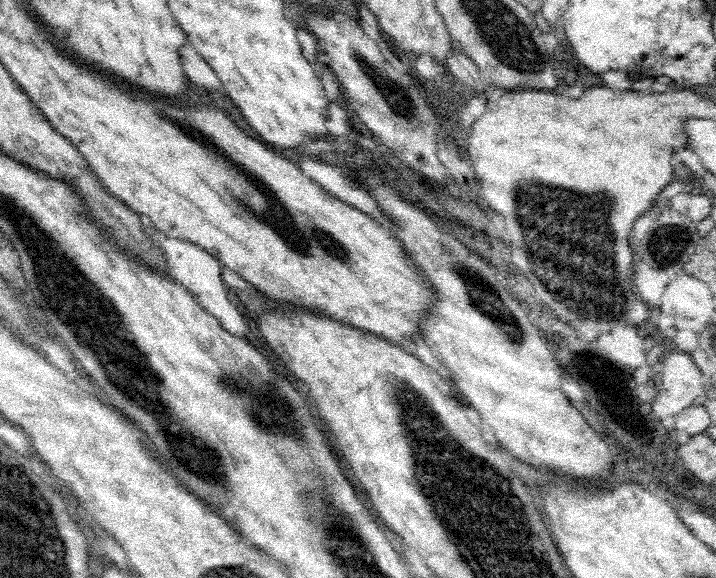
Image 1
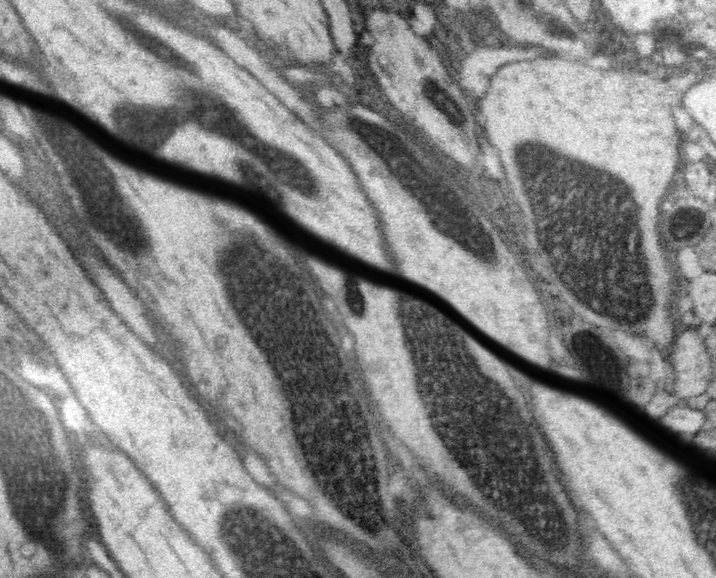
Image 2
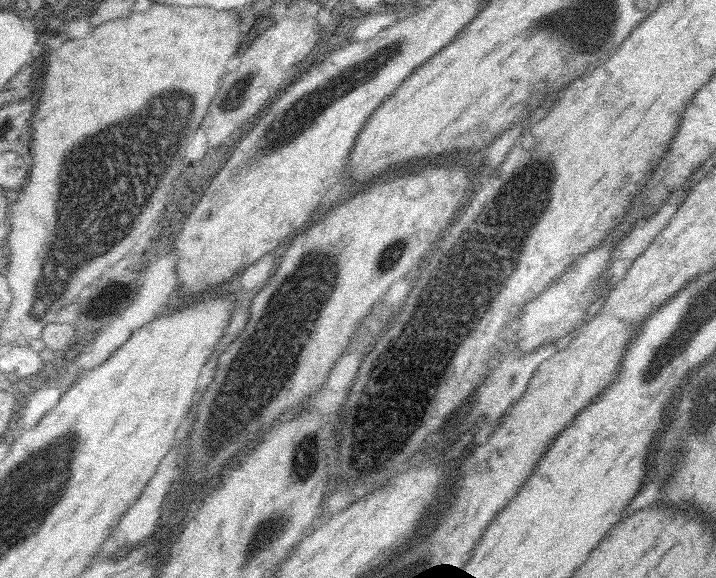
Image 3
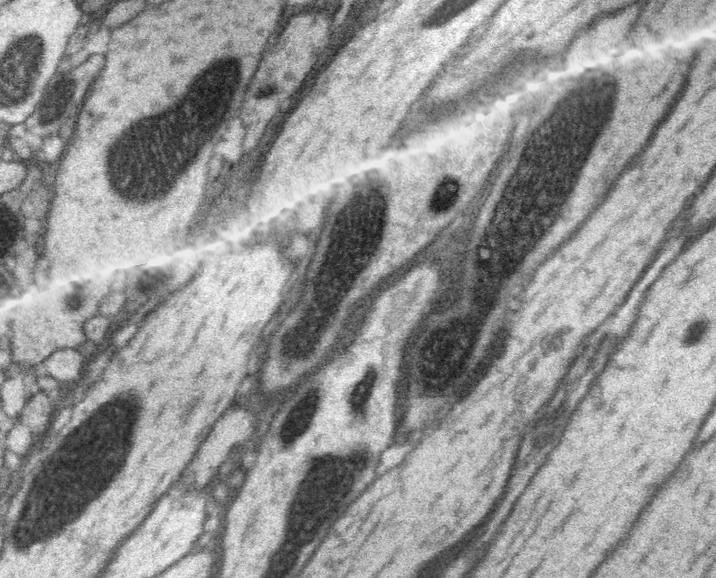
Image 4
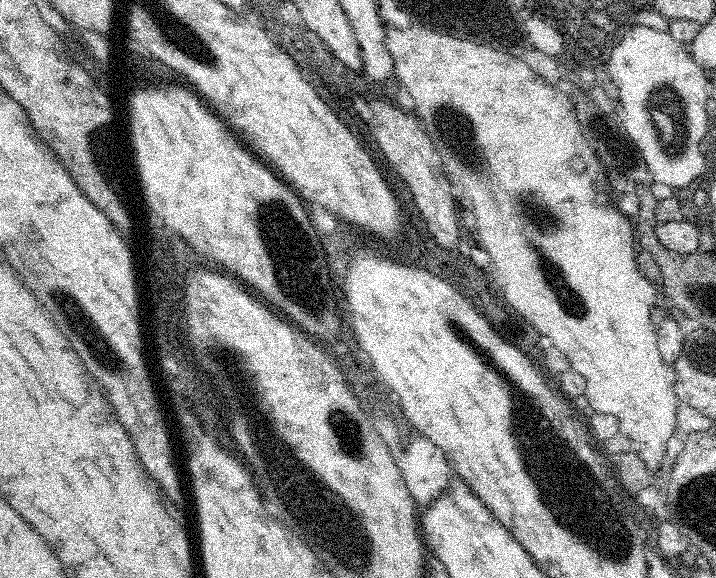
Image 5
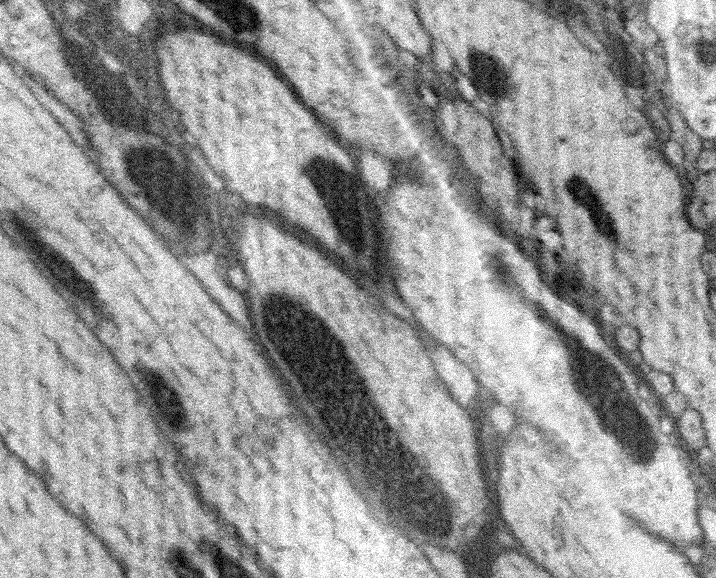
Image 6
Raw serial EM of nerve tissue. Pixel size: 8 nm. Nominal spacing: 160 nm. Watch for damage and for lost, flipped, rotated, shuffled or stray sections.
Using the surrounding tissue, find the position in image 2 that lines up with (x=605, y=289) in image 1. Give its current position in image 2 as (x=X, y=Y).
(x=617, y=275)

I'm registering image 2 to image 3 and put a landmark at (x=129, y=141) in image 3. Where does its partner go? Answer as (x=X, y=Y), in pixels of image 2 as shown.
(x=570, y=181)

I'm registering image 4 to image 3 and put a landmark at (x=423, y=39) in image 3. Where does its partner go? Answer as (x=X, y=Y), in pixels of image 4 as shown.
(x=457, y=12)

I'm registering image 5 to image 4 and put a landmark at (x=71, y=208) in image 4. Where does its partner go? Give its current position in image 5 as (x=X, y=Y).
(x=618, y=274)

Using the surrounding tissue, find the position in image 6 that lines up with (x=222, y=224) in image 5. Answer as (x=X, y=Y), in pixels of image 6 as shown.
(x=298, y=219)

